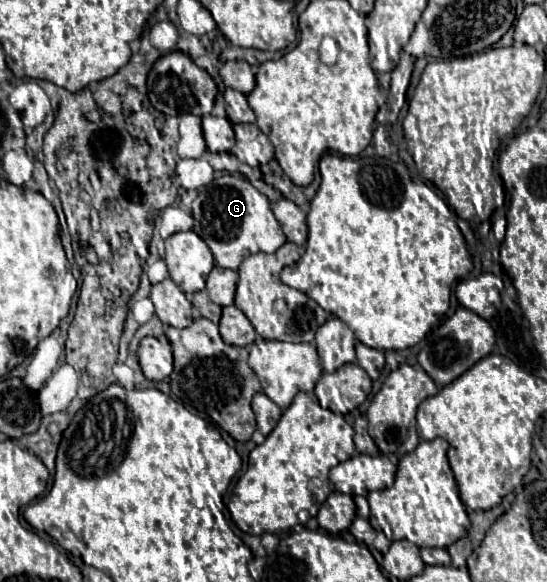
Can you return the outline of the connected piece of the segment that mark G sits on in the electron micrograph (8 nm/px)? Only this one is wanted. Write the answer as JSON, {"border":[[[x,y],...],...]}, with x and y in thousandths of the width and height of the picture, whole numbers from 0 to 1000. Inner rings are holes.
{"border":[[[406,301],[362,328],[351,345],[351,373],[358,380],[355,397],[384,424],[391,448],[406,462],[435,462],[439,452],[464,435],[501,435],[523,418],[523,404],[505,380],[494,345],[453,308],[431,301]]]}

